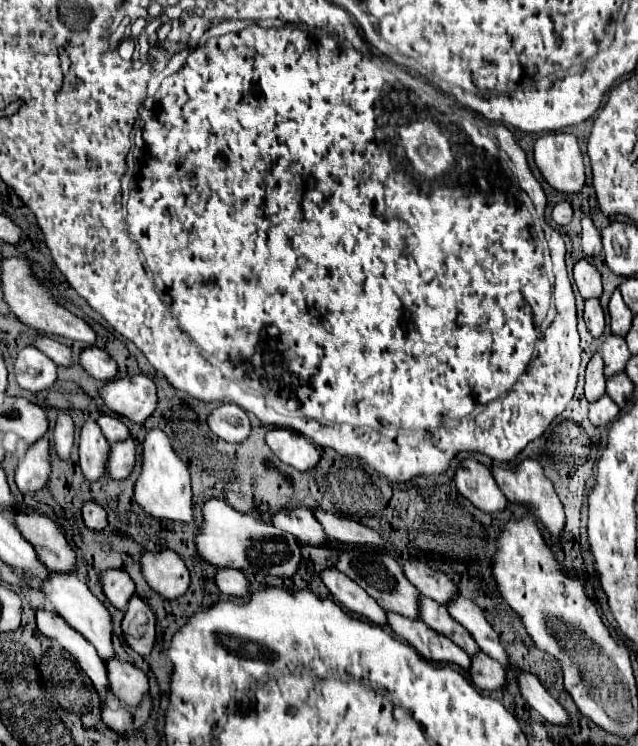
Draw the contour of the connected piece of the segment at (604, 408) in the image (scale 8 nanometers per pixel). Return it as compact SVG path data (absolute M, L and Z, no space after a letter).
M602 396L598 402L590 404L590 422L596 428L606 428L618 416L620 408L608 396Z

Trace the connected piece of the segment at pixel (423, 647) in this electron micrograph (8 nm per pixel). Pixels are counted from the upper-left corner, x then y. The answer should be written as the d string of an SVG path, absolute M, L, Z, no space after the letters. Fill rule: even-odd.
M388 614L388 624L402 640L414 646L426 660L448 662L460 666L466 672L470 670L472 658L446 636L430 630L422 620L410 620L402 618L400 614Z

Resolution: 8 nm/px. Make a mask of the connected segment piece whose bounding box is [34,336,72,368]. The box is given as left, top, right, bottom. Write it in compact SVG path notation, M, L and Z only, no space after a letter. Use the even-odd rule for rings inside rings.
M42 336L42 338L38 338L36 342L34 342L34 346L40 346L40 350L48 356L48 358L52 358L58 366L72 366L72 350L66 346L66 344L60 344L60 342L56 342L56 340L52 340L52 338L46 338L46 336Z

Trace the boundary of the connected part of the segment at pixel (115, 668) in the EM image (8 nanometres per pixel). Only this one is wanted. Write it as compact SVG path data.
M118 658L106 664L110 674L110 688L114 694L128 704L128 708L138 708L150 694L148 674L130 662L120 662Z

